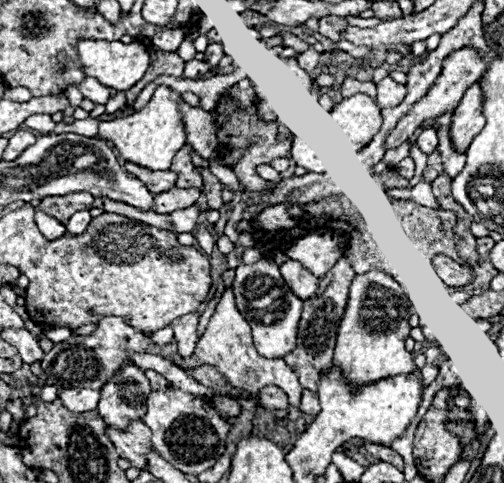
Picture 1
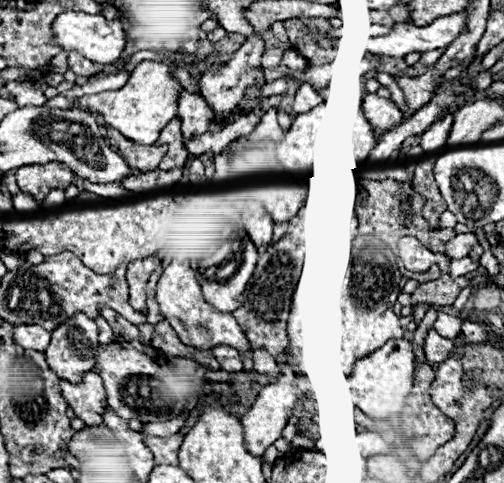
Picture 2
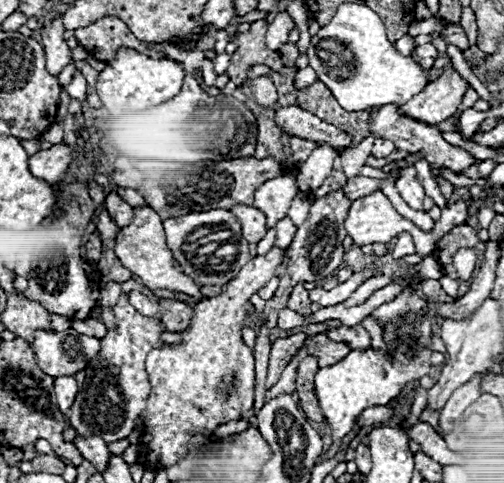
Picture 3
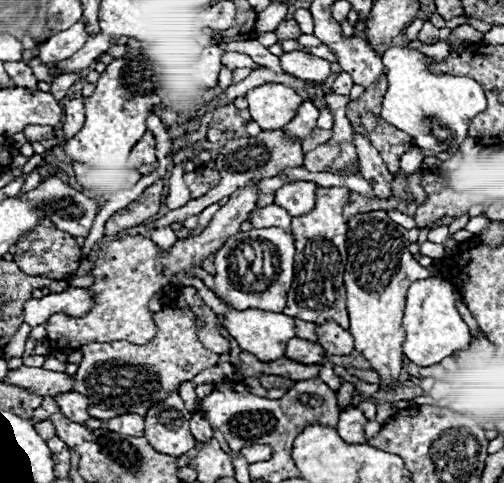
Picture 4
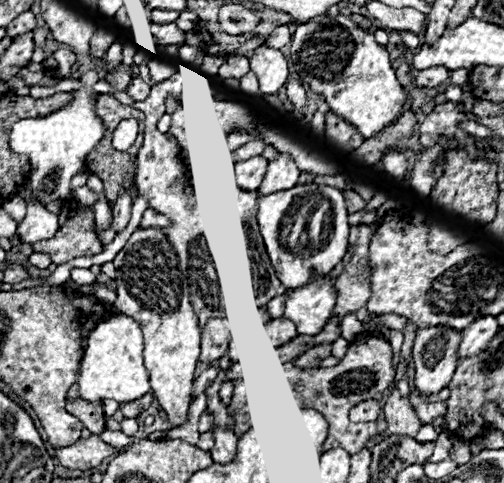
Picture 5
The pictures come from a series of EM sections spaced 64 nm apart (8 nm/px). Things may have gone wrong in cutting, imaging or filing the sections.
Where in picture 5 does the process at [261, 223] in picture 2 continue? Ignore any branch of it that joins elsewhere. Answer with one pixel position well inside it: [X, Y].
[280, 175]

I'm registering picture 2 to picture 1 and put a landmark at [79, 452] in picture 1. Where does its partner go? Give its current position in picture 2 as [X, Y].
[23, 394]

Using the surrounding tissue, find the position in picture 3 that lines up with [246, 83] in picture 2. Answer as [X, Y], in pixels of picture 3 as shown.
[399, 302]

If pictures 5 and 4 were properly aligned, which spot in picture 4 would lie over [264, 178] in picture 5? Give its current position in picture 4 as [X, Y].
[283, 209]

